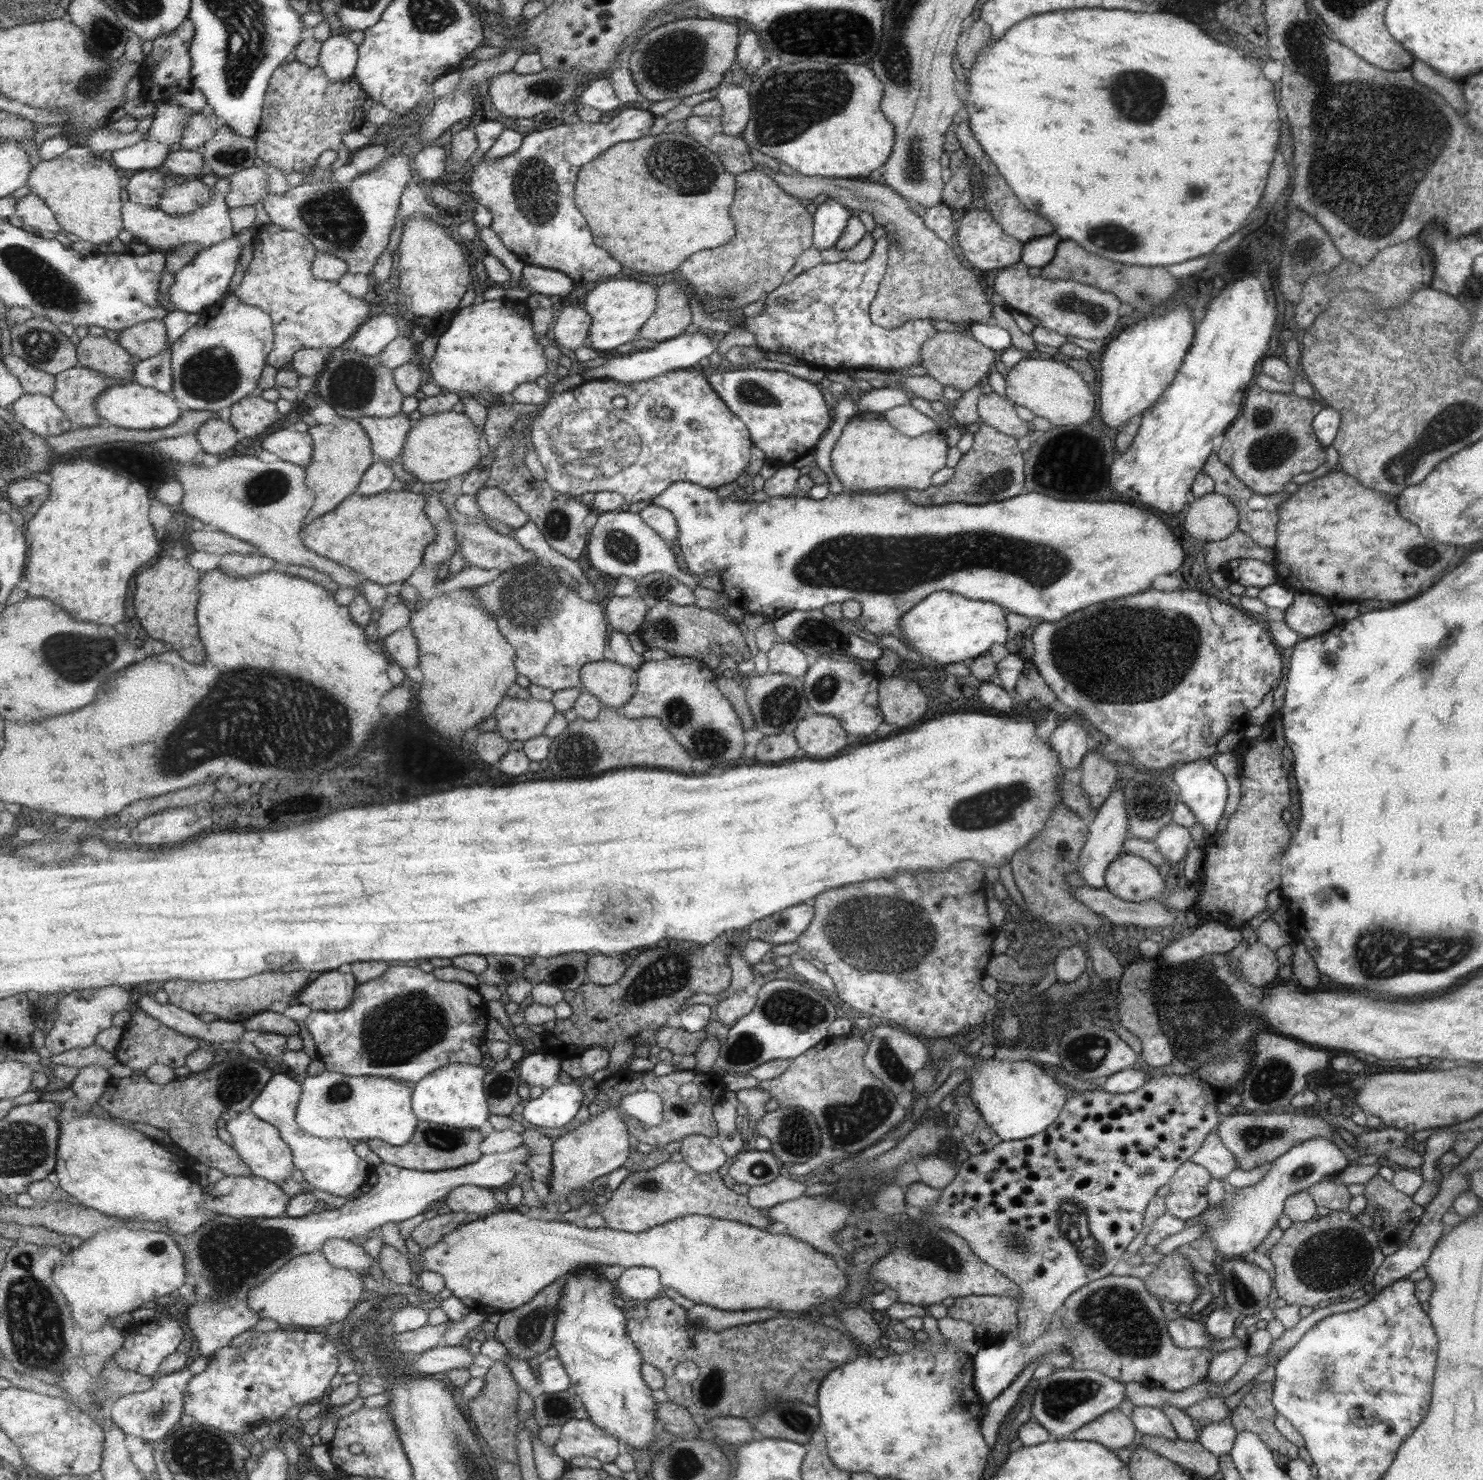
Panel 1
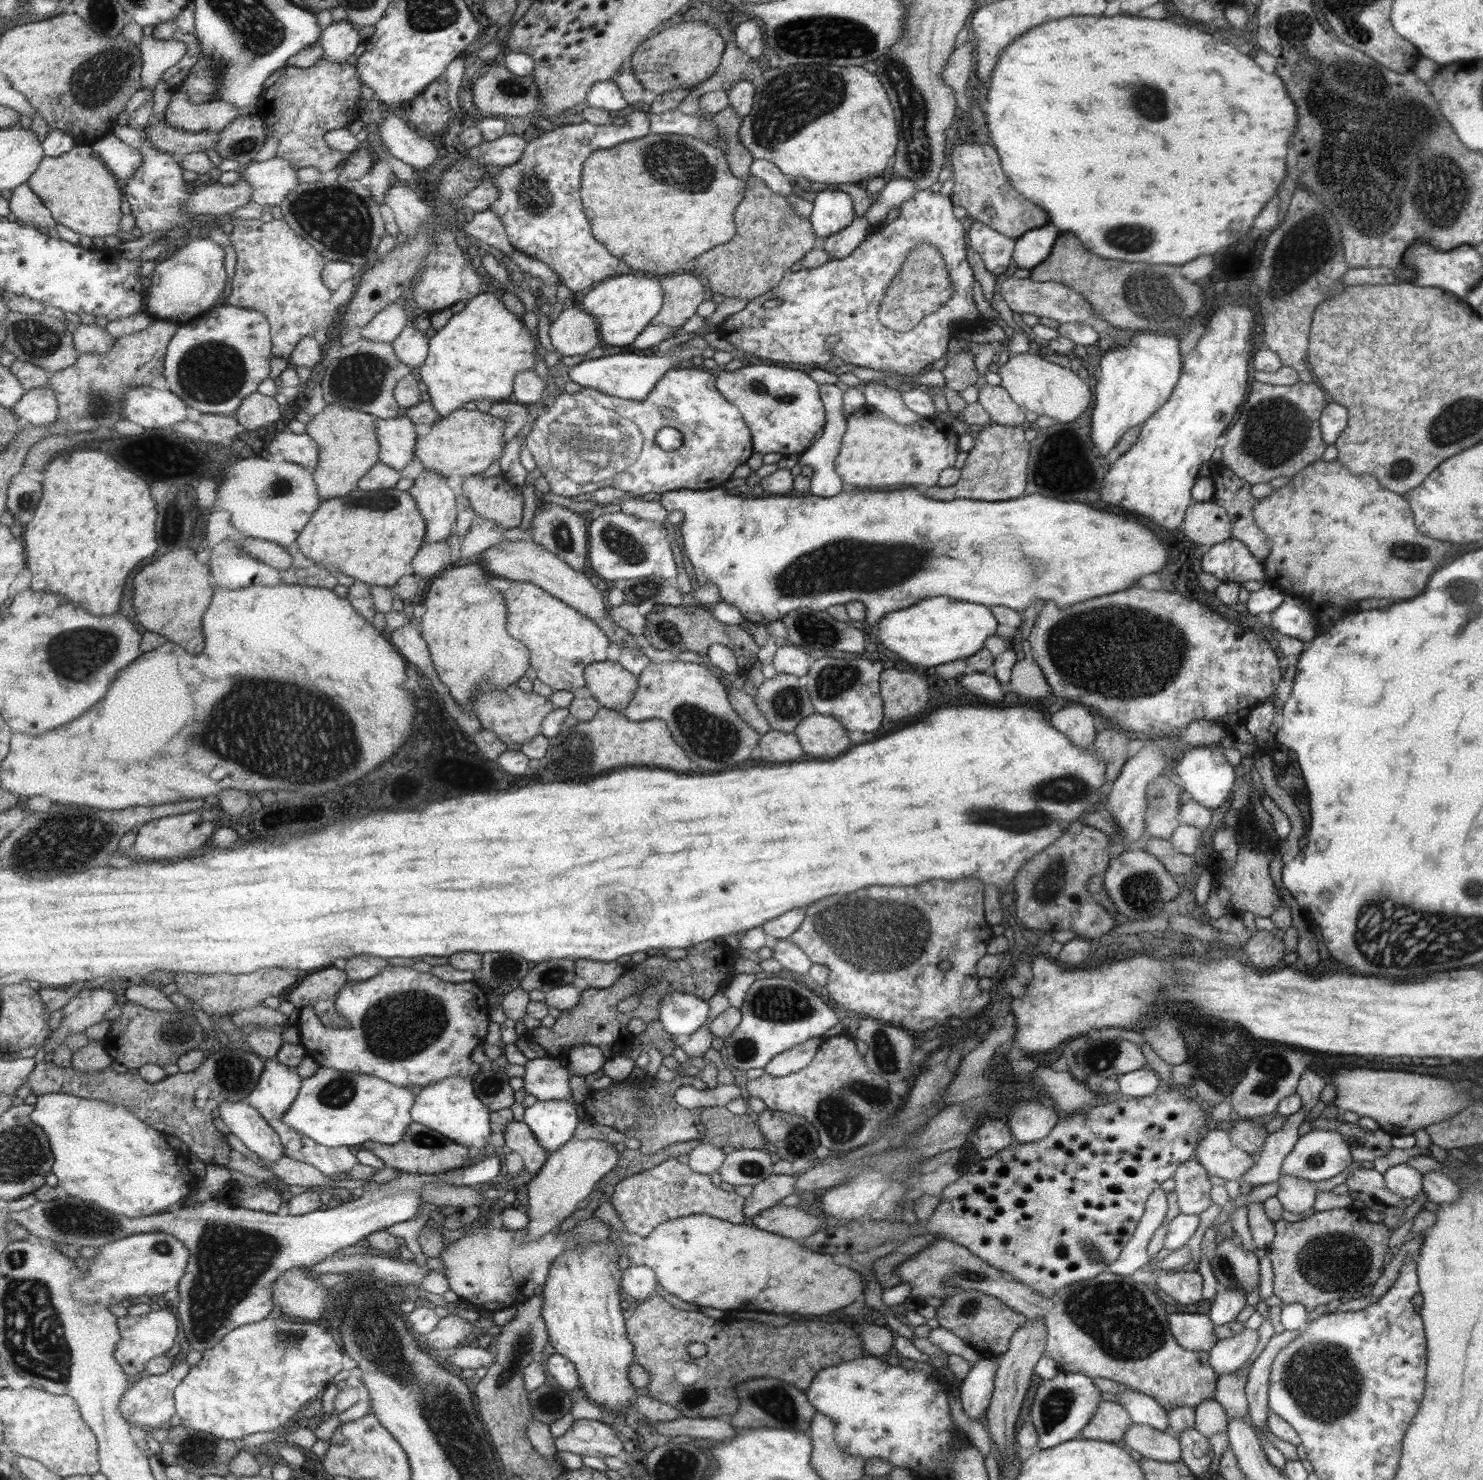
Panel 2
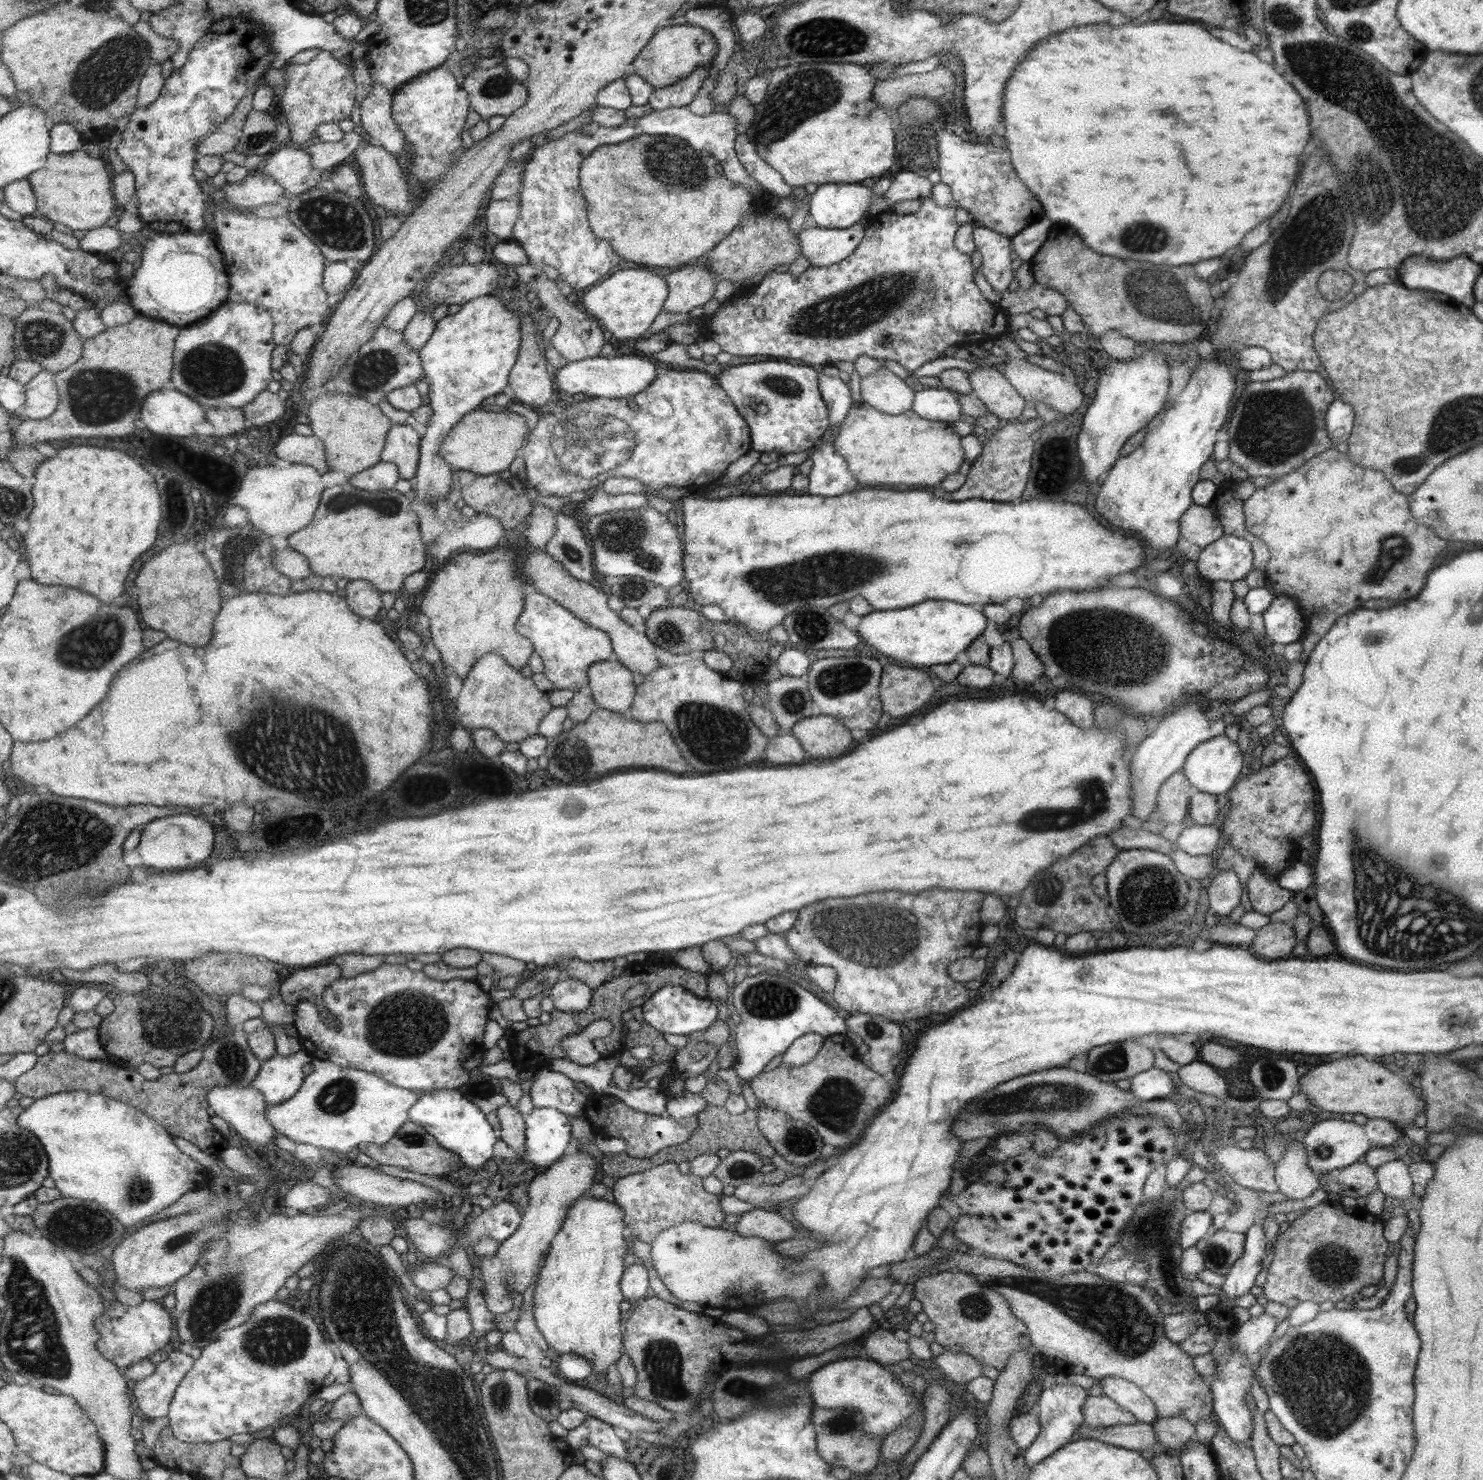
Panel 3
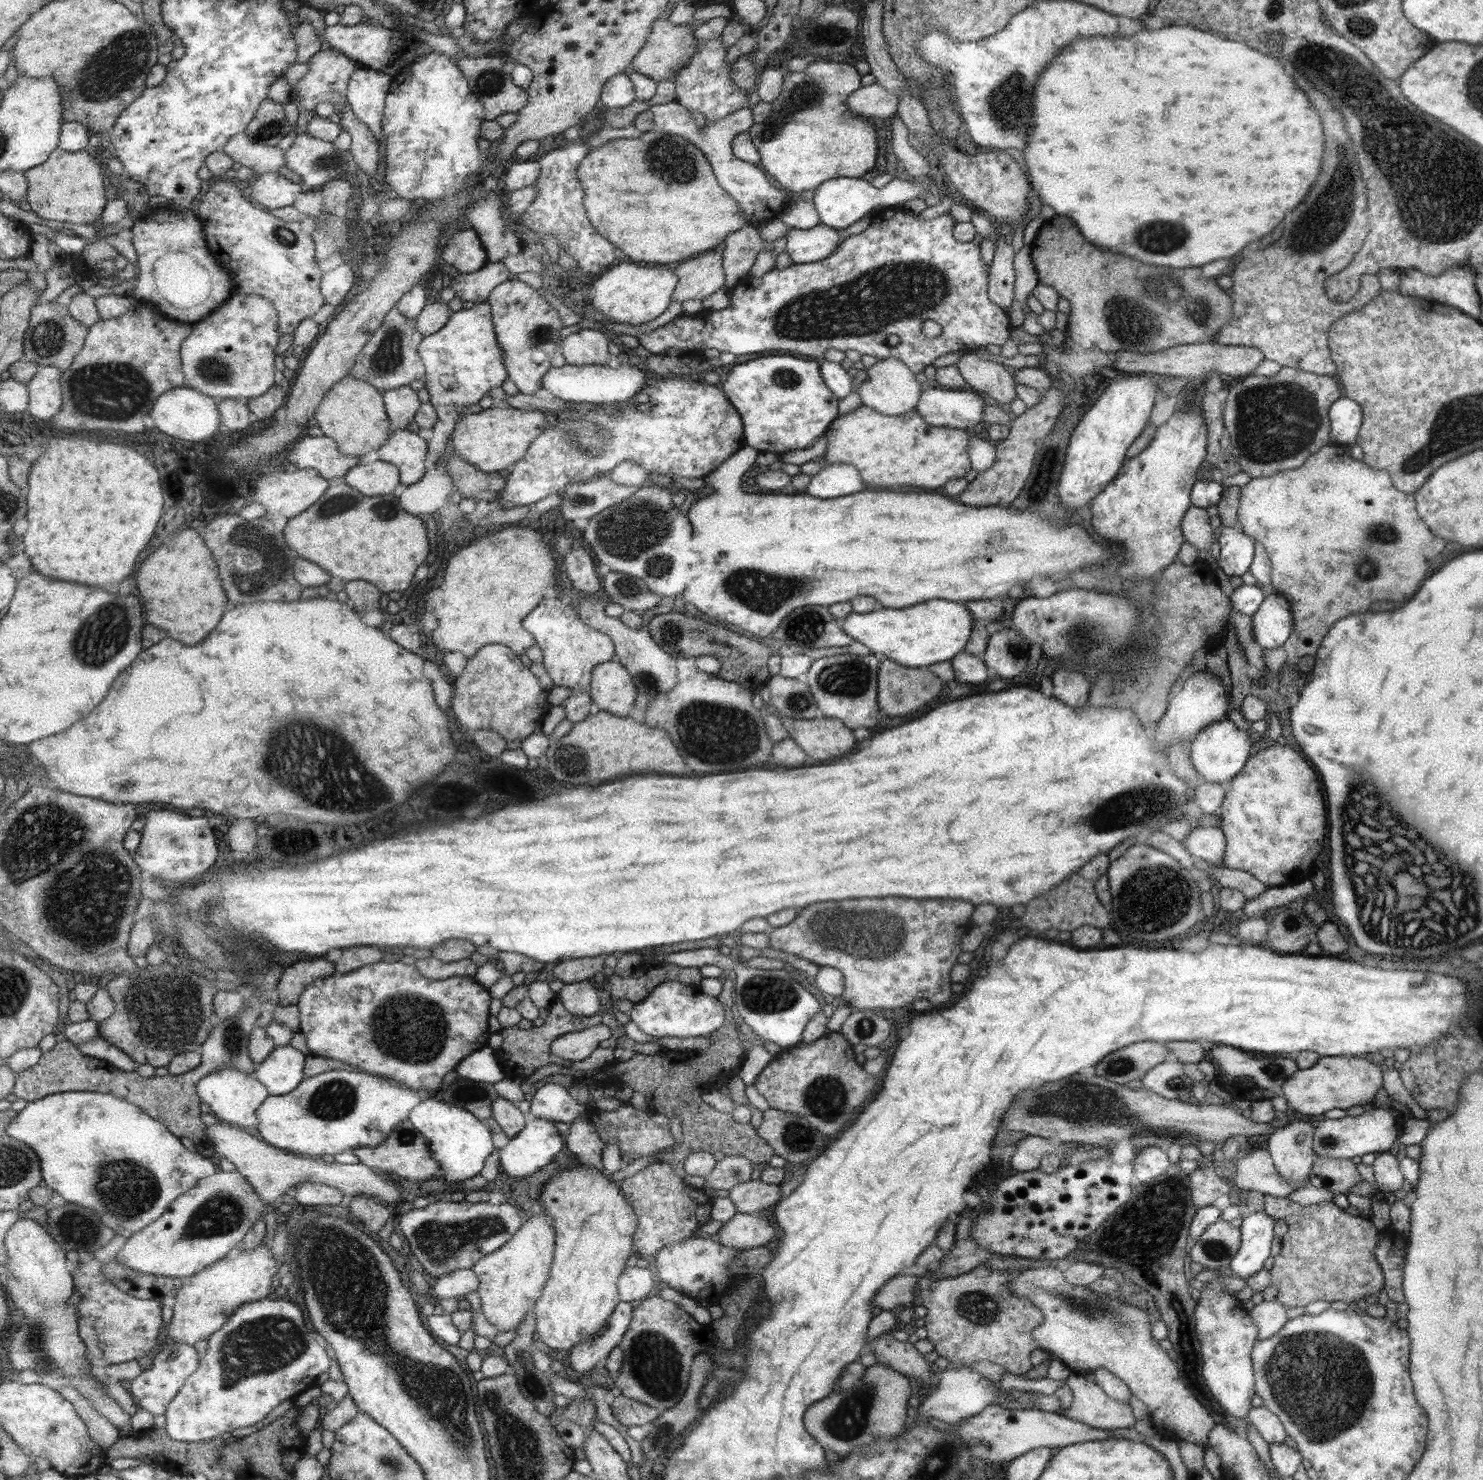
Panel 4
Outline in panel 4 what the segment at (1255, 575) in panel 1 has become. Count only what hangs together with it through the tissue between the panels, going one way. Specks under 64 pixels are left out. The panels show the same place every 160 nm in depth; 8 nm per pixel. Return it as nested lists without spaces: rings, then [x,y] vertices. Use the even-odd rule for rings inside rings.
[[[1222,527],[1218,538],[1220,546],[1216,569],[1227,576],[1240,576],[1247,572],[1255,556],[1255,542],[1235,527]]]

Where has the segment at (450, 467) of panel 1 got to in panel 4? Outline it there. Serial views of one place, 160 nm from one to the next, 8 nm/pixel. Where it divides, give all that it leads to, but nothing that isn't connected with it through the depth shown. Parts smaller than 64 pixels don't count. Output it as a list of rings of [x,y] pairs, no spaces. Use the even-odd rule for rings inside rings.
[[[491,406],[478,413],[465,414],[457,423],[452,437],[455,452],[486,473],[510,470],[528,452],[531,445],[549,428],[542,411],[524,411]]]

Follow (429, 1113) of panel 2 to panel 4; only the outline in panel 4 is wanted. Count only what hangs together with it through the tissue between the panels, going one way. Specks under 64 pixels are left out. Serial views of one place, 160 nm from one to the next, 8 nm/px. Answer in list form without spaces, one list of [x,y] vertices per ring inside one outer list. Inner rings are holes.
[[[441,1100],[421,1101],[410,1114],[413,1126],[416,1126],[427,1138],[432,1157],[436,1158],[443,1170],[445,1180],[463,1182],[482,1174],[489,1154],[495,1150],[491,1129],[476,1117],[472,1111],[457,1106],[449,1106]]]

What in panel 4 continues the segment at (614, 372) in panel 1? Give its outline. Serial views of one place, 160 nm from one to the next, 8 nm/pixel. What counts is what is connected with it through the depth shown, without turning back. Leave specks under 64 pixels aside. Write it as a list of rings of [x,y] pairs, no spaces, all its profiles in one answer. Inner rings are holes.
[[[626,364],[610,365],[564,365],[561,368],[552,368],[544,378],[542,388],[550,392],[554,397],[569,402],[589,402],[589,404],[617,404],[628,402],[646,388],[645,382],[652,380],[651,374],[644,370],[641,372],[635,366]]]

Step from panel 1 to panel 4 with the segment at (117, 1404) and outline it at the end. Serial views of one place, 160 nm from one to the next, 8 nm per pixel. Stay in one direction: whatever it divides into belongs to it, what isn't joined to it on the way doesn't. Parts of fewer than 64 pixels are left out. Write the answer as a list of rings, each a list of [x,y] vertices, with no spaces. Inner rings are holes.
[[[170,1343],[169,1349],[162,1350],[167,1353],[159,1353],[153,1357],[153,1364],[150,1369],[143,1371],[137,1378],[131,1381],[131,1396],[139,1400],[138,1407],[145,1408],[149,1413],[159,1416],[167,1412],[169,1404],[184,1388],[188,1378],[200,1369],[201,1359],[197,1356],[197,1350],[183,1343]]]

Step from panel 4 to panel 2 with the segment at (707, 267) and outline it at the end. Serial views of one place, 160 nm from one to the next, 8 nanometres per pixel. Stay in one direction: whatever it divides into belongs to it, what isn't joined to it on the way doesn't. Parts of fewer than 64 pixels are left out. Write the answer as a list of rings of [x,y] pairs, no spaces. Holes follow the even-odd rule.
[[[691,274],[663,276],[661,286],[664,304],[661,313],[653,317],[654,325],[678,329],[696,313],[697,306],[709,297],[707,287],[699,277]]]

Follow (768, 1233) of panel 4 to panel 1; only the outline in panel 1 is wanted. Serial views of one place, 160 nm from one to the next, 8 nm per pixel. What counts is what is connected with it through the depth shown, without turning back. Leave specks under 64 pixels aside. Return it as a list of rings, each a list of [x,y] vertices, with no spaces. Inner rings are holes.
[[[803,1196],[777,1204],[769,1208],[769,1212],[767,1212],[769,1220],[772,1220],[772,1224],[777,1229],[784,1231],[786,1235],[792,1236],[801,1242],[807,1243],[815,1251],[840,1258],[843,1266],[849,1264],[848,1250],[834,1242],[832,1236],[833,1232],[841,1230],[850,1221],[852,1214],[850,1206],[845,1206],[843,1203],[831,1202],[822,1197],[806,1198]]]

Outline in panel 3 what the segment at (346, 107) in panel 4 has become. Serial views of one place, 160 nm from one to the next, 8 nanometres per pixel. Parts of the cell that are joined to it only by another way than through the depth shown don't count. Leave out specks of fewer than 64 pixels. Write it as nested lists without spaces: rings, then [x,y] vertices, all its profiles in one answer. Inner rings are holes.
[[[365,136],[363,141],[363,145],[354,152],[354,158],[361,174],[361,181],[366,190],[366,196],[387,212],[395,214],[395,216],[403,215],[407,218],[409,215],[412,215],[418,204],[411,202],[407,176],[403,173],[403,168],[399,166],[398,156],[391,154],[367,136]]]

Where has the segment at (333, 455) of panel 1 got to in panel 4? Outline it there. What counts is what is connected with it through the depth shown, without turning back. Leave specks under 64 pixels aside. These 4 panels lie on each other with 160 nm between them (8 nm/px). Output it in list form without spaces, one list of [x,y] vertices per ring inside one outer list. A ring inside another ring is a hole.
[[[346,377],[337,382],[319,406],[315,418],[322,432],[338,442],[340,451],[354,457],[378,451],[391,436],[391,419],[381,390],[357,378]]]

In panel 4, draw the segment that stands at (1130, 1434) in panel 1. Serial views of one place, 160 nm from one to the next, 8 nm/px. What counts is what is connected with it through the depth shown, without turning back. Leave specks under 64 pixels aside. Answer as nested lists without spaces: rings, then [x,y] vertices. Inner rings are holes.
[[[1070,1372],[1064,1382],[1072,1391],[1071,1405],[1062,1414],[1065,1418],[1105,1431],[1135,1424],[1128,1402],[1109,1398],[1097,1383],[1086,1380],[1084,1374]]]

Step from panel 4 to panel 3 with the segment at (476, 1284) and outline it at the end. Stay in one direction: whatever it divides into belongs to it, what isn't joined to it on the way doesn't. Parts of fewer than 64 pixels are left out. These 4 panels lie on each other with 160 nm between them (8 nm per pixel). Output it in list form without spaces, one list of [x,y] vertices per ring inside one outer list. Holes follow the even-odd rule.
[[[433,1262],[415,1264],[411,1266],[407,1274],[419,1289],[429,1294],[447,1288],[455,1278],[455,1272],[448,1264],[440,1265]]]

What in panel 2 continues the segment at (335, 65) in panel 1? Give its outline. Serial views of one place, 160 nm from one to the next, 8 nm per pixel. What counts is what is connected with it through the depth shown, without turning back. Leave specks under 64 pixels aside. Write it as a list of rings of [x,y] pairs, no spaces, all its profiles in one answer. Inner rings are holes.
[[[346,19],[331,23],[325,28],[321,38],[325,57],[340,63],[345,62],[349,54],[353,54],[363,42],[359,36],[359,28],[349,24]]]

